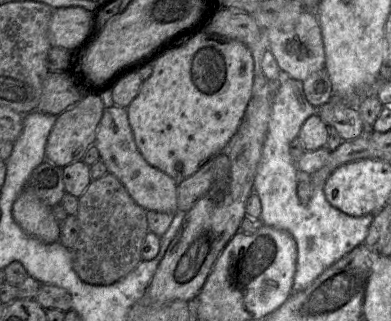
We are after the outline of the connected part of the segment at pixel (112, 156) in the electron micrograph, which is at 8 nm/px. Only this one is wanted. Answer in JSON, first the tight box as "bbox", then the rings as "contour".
{"bbox":[96,97,178,213],"contour":[[[105,97],[105,109],[99,122],[96,140],[100,159],[107,171],[126,188],[132,199],[145,211],[176,213],[178,184],[167,174],[152,167],[138,150],[129,124],[126,108],[116,106]]]}

